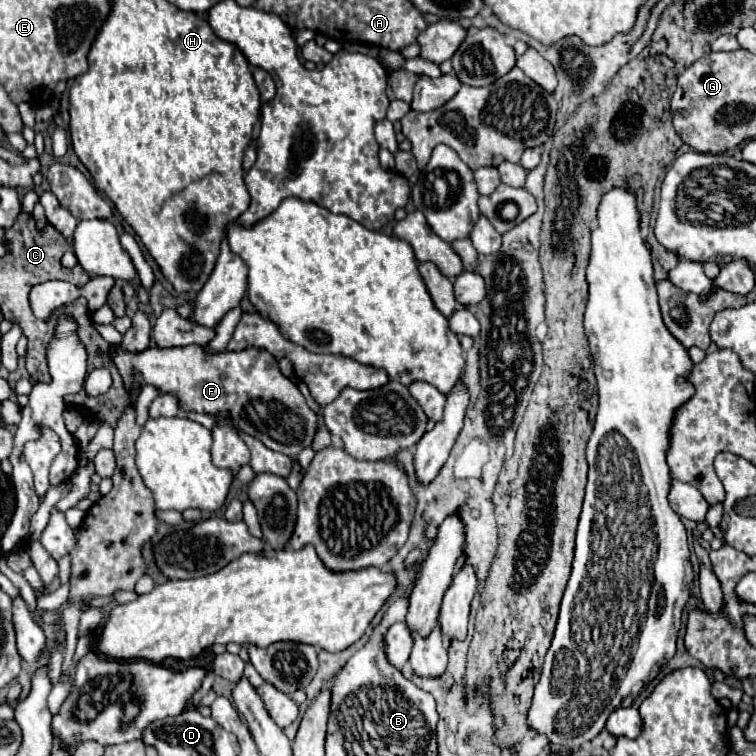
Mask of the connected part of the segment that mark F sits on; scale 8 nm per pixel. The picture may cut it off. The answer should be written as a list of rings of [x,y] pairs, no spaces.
[[[187,345],[171,349],[149,347],[137,355],[113,347],[109,355],[121,373],[125,387],[129,387],[133,371],[139,371],[143,383],[155,385],[161,393],[177,395],[183,411],[227,415],[243,433],[261,439],[269,449],[283,455],[297,457],[311,445],[317,431],[317,415],[307,407],[297,385],[279,371],[277,359],[267,351],[245,349],[239,353],[225,351],[211,355],[205,347]]]

